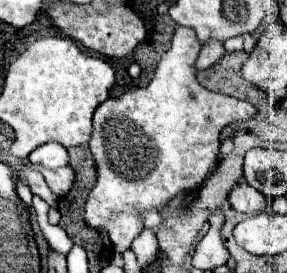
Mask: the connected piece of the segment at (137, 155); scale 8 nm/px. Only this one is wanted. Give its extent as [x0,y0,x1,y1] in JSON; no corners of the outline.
[85,27,255,253]

